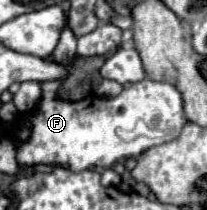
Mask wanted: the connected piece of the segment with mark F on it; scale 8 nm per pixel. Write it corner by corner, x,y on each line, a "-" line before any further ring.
140,80
136,84
126,86
114,98
84,98
80,102
62,102
56,98
60,82
42,82
42,100
32,112
32,134
30,138
18,146
18,162
20,164
60,164
72,168
72,172
82,172
88,168
112,168
118,160
136,158
144,150
172,142
180,136
180,130
188,124
184,114
182,96
176,86
168,82
154,82
154,80

